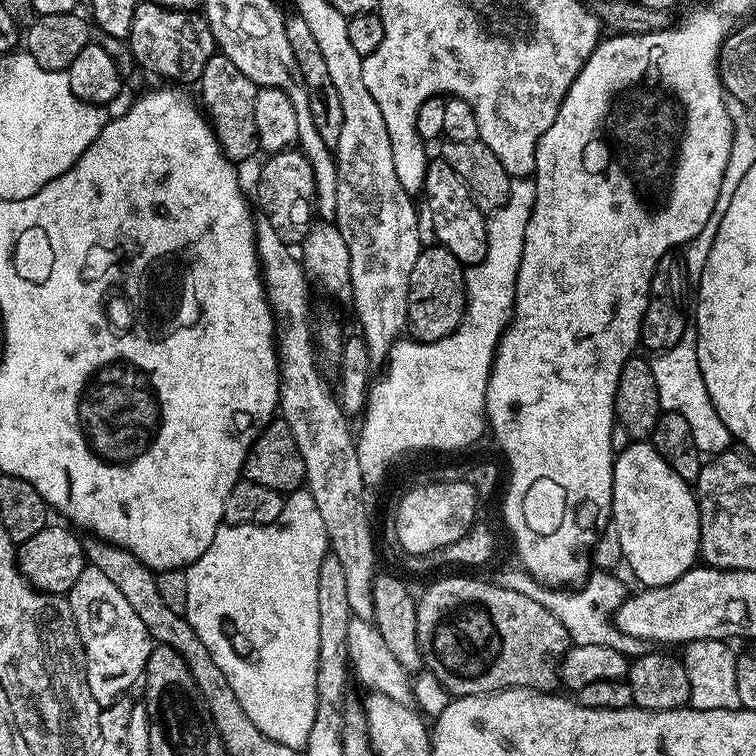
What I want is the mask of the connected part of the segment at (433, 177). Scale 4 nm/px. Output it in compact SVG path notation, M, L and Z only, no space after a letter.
M433 158L422 172L424 187L422 196L428 199L428 212L432 215L432 232L437 236L439 247L450 250L454 258L465 266L482 262L488 249L488 222L485 213L474 206L470 190L458 178L458 174L445 160Z

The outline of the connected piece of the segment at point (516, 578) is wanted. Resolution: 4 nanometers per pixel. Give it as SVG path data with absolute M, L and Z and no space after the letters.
M502 564L491 573L487 573L486 579L492 586L501 587L502 590L517 591L526 598L538 602L540 606L545 606L546 610L550 610L567 628L569 641L574 646L610 646L629 658L642 656L650 650L647 641L636 639L632 635L624 635L616 628L614 617L617 609L628 597L628 589L626 590L623 582L615 577L615 573L595 569L589 573L588 578L579 588L563 589L543 584L540 580L534 579L522 566L514 566Z

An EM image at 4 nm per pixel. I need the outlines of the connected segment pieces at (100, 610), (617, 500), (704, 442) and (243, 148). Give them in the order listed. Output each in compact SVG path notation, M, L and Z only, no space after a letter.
M91 566L84 567L82 574L78 574L78 582L74 582L74 586L66 594L66 599L74 614L76 629L84 647L86 682L90 686L90 694L94 694L94 702L105 708L128 694L135 684L137 687L138 681L144 675L144 667L152 653L154 641L146 626L142 626L142 618L138 618L138 613L130 607L130 602L126 602L122 590L118 590L118 586L114 586L114 582L110 582L110 578L102 574L102 570Z
M629 442L621 452L615 453L614 474L612 475L612 523L616 527L622 548L623 563L629 570L641 580L644 588L657 588L666 586L682 574L686 574L692 568L697 567L700 555L700 519L698 518L698 506L696 505L695 491L690 487L689 481L682 479L671 466L658 454L658 450L650 442Z
M689 326L677 344L670 346L670 350L653 355L650 363L654 370L654 382L658 382L661 409L682 414L682 418L686 418L690 434L694 434L694 446L698 446L700 453L715 454L729 451L734 444L732 435L726 422L718 418L718 410L714 410L714 402L710 402L710 394L706 394L706 382L702 382L695 327Z
M222 54L211 56L206 62L206 70L202 70L200 75L199 103L208 117L208 123L212 125L212 132L216 135L216 141L220 143L224 157L230 161L248 160L255 152L261 151L258 125L254 122L254 98L257 87L253 80L242 74L242 70L238 70L238 66L234 66L234 62L230 62L230 58Z

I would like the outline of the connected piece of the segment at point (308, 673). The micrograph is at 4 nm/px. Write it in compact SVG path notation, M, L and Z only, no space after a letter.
M297 490L287 493L282 514L273 524L229 524L221 523L214 538L206 546L206 554L199 556L193 564L186 569L186 610L184 616L190 626L202 638L206 650L210 650L210 658L226 674L226 682L234 689L238 702L242 702L242 710L246 710L246 718L262 730L266 738L278 742L282 746L290 746L297 750L308 747L310 730L314 726L314 714L318 706L318 574L329 551L330 541L326 534L326 522L322 522L322 514L318 514L318 506L314 506L314 498L307 490Z

